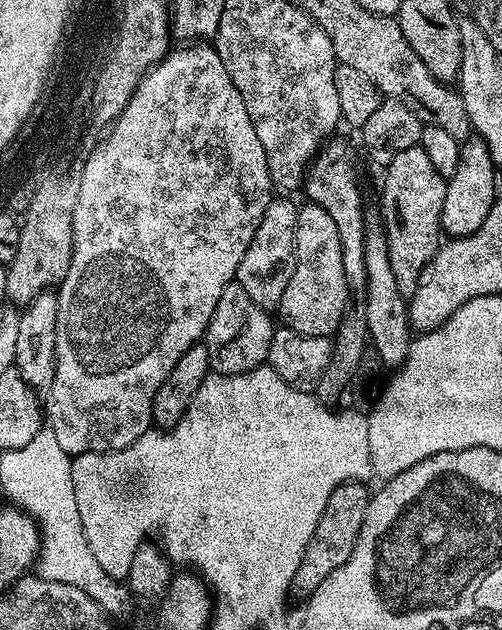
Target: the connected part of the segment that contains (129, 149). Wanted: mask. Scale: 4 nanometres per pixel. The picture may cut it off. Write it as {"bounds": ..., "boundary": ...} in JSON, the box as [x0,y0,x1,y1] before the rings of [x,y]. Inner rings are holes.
{"bounds":[45,42,273,457],"boundary":[[[191,42],[179,46],[176,52],[175,49],[168,51],[158,64],[144,74],[133,98],[129,98],[125,110],[121,110],[106,132],[107,140],[101,141],[92,152],[90,149],[83,161],[77,206],[73,210],[73,258],[69,262],[69,274],[65,274],[63,283],[57,288],[59,305],[55,377],[50,392],[45,396],[45,416],[49,429],[56,435],[61,450],[72,457],[89,451],[121,451],[152,427],[153,398],[157,390],[161,390],[161,382],[169,378],[169,370],[177,366],[177,358],[181,358],[189,346],[204,339],[213,310],[217,310],[221,294],[225,294],[235,280],[237,266],[241,266],[241,258],[245,258],[245,250],[249,250],[249,242],[253,242],[253,234],[273,198],[265,150],[261,150],[257,130],[253,130],[253,122],[249,122],[249,110],[245,110],[244,100],[241,94],[237,94],[237,86],[233,86],[233,78],[229,78],[229,70],[225,70],[221,54],[217,54],[210,43]]]}

